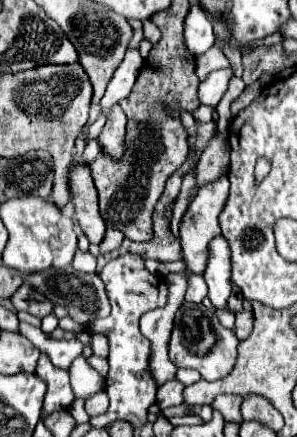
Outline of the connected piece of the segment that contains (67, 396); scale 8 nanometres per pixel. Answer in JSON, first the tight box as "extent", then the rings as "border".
{"extent":[37,355,73,417],"border":[[[41,355],[37,363],[37,377],[41,377],[47,383],[47,395],[45,395],[45,405],[43,405],[43,417],[69,409],[73,403],[73,391],[69,385],[69,373],[65,369],[59,369],[51,363],[49,355]]]}

